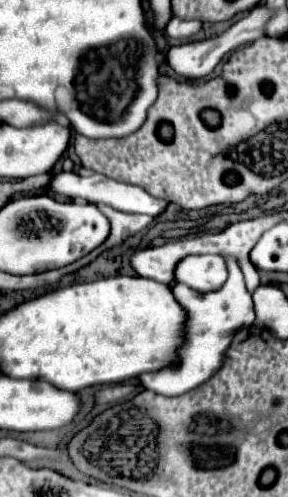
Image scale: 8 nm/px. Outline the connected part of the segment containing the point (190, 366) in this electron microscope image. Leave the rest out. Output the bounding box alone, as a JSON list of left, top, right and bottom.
[137,256,255,396]

